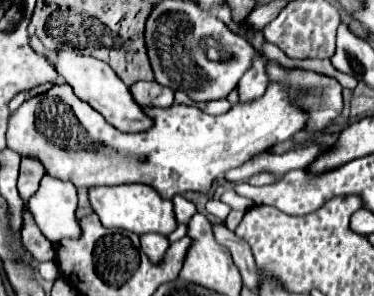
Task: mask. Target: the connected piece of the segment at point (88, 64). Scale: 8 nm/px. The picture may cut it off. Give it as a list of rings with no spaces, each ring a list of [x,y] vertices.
[[[59,51],[59,57],[53,65],[55,65],[57,73],[61,73],[65,77],[65,81],[73,87],[75,95],[79,99],[87,101],[93,109],[97,109],[113,127],[117,127],[121,131],[127,131],[127,133],[139,133],[139,131],[151,129],[153,121],[133,101],[129,87],[121,81],[121,77],[105,61],[81,55],[77,51]]]

